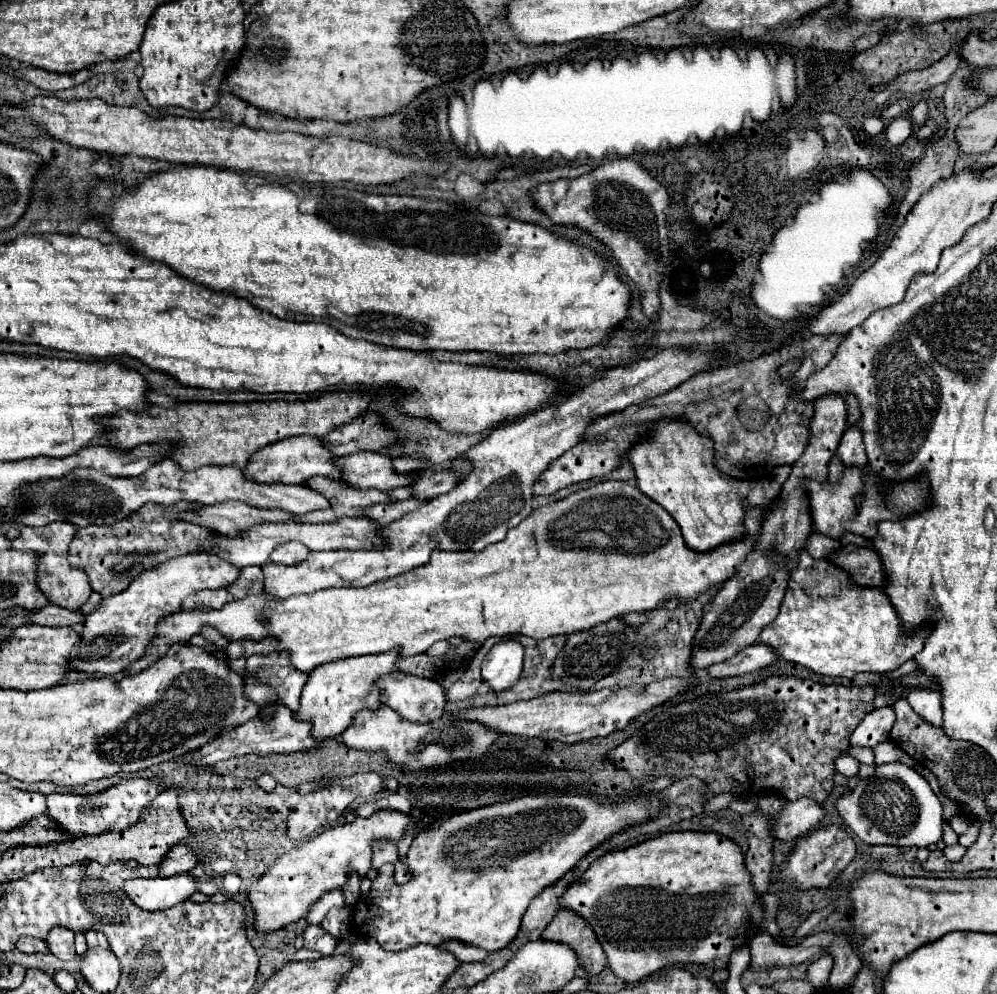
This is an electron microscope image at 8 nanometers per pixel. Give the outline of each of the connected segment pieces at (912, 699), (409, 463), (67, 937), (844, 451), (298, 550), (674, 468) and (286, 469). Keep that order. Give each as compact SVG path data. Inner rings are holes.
M915 688L907 696L909 704L915 708L915 712L925 720L931 722L933 726L943 724L943 710L941 710L941 698L937 690L927 690L927 688Z
M399 456L393 460L393 468L397 474L411 474L421 472L425 468L425 460L419 456Z
M55 926L51 928L47 936L47 946L53 956L59 960L73 960L75 958L75 946L73 946L73 932L69 928Z
M857 426L847 428L839 448L837 448L837 456L845 466L857 466L863 468L867 464L867 456L863 450L863 440L861 440L861 430Z
M287 542L287 544L275 546L275 550L271 552L271 562L291 566L295 562L303 562L303 558L307 558L307 554L309 554L309 550L301 542Z
M663 418L655 422L651 434L629 450L629 462L635 468L639 490L673 516L685 544L695 552L709 552L743 538L745 502L753 508L767 508L781 492L781 484L775 480L739 482L719 472L711 438L699 436L687 420Z
M291 436L261 448L257 454L249 458L247 466L243 468L243 474L253 482L269 482L269 484L273 482L303 484L313 476L327 476L333 480L341 478L339 468L333 464L333 456L319 446L317 438L311 438L311 436Z

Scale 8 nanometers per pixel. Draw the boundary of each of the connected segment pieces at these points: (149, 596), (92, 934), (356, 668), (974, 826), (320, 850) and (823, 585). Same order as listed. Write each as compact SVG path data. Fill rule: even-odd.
M199 554L169 558L167 562L151 570L143 570L123 592L103 598L99 606L91 614L87 614L83 622L81 642L69 654L69 670L107 676L121 672L129 662L143 654L147 642L151 642L153 638L155 622L163 618L163 614L179 610L181 600L185 600L193 592L227 588L239 576L239 572L241 570L235 570L235 566L223 562L221 558L199 558Z
M87 930L87 932L85 932L85 938L87 938L87 946L89 946L89 948L91 948L91 946L103 946L103 948L109 948L107 938L105 938L105 934L101 934L101 932Z
M387 652L387 654L371 654L371 656L355 656L355 658L343 658L335 662L327 662L317 666L309 672L309 678L301 692L301 706L293 716L297 720L311 722L311 736L325 740L341 736L341 732L351 724L351 718L355 712L363 708L379 708L379 690L375 688L375 678L397 672L395 658L399 654Z
M972 822L967 832L964 835L959 836L959 840L958 840L959 844L965 846L966 848L971 846L977 839L980 826L981 825L979 824L979 822Z
M383 810L373 814L371 818L357 818L351 824L329 828L313 840L303 842L297 850L293 848L285 852L271 868L265 870L259 882L247 888L247 896L255 912L255 930L273 932L303 918L303 914L307 914L307 906L311 906L315 898L331 888L343 888L343 884L347 882L347 868L357 870L365 878L367 870L371 868L371 842L401 840L409 822L409 814Z
M801 550L797 566L789 574L787 592L781 602L779 614L767 628L763 628L757 642L771 646L779 658L805 666L817 674L853 678L859 672L885 674L897 670L903 662L911 660L921 650L927 634L929 628L923 628L911 636L905 636L899 616L895 614L895 608L881 588L855 586L845 570L833 566L827 560L813 560L807 550Z

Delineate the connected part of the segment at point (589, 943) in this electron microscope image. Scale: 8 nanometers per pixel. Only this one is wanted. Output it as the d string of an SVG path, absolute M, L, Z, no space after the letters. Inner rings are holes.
M559 910L555 914L551 924L541 934L541 940L561 942L573 948L581 962L581 968L589 976L597 976L607 966L603 948L599 946L589 924L585 924L583 918L579 918L577 914L571 914L569 910Z

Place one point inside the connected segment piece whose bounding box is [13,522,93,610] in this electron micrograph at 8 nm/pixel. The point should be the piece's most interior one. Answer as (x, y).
(64, 585)

